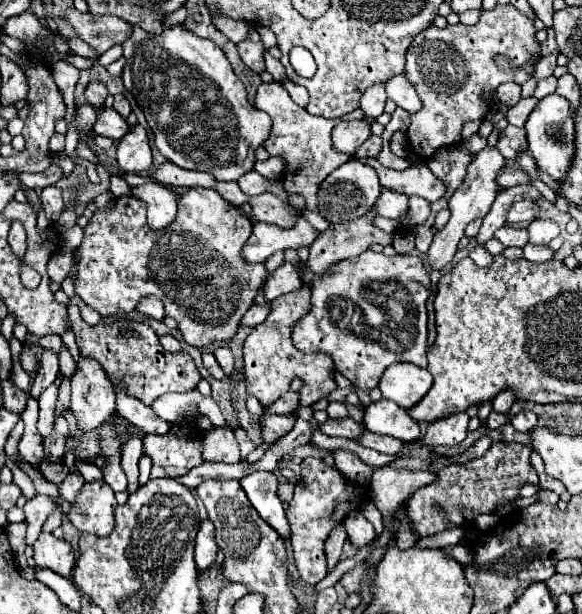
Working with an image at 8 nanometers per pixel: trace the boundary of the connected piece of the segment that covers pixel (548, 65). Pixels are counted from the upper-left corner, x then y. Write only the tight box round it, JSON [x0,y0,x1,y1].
[535,50,560,82]

